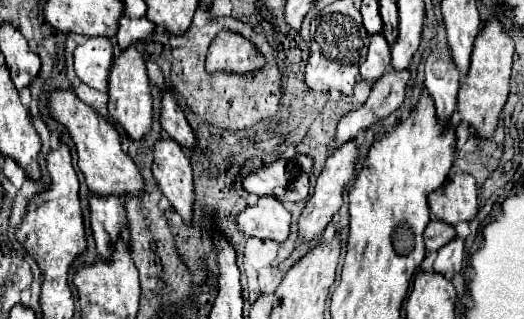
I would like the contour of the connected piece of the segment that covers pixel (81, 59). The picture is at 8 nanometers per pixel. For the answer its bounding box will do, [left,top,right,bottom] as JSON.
[75,37,115,91]

